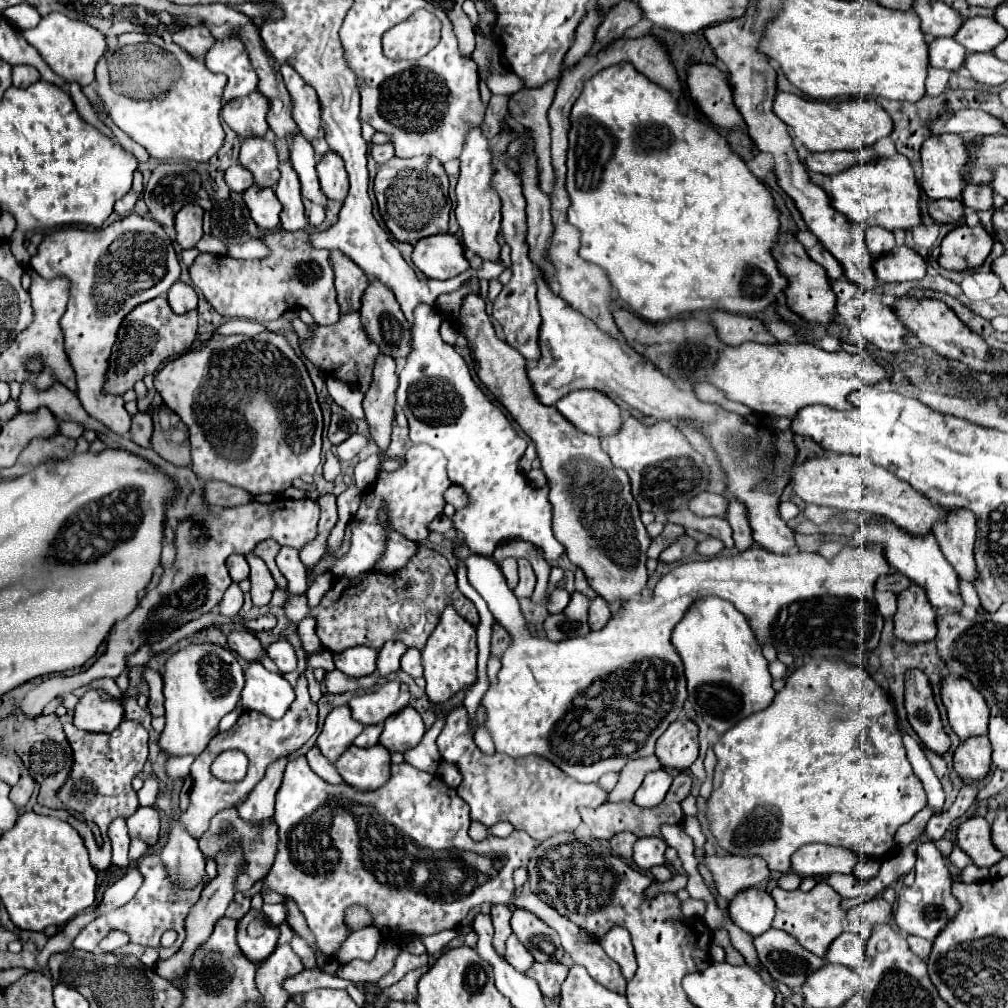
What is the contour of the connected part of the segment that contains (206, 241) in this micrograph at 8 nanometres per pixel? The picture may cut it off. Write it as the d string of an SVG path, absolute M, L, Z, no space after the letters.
M204 234L195 246L201 253L211 253L217 255L226 255L225 244L213 235Z

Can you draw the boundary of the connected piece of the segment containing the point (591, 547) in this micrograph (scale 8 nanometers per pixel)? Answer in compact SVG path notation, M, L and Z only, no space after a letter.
M467 295L467 299L463 299L461 329L467 333L469 347L477 359L481 383L513 415L517 425L537 447L543 473L551 487L553 533L557 541L565 545L569 561L583 569L589 585L607 603L621 605L639 597L649 579L645 551L651 539L639 519L639 507L631 495L627 473L611 465L609 455L599 445L599 437L579 431L555 407L537 403L527 379L525 357L497 337L485 313L485 301L479 295Z

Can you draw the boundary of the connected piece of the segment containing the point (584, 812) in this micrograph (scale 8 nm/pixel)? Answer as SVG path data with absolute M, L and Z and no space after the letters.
M681 773L677 779L673 779L673 785L667 791L665 801L657 807L643 809L643 807L637 807L633 801L621 801L621 803L603 803L595 809L583 807L583 809L579 809L579 813L581 813L583 823L589 827L591 835L595 839L611 839L613 835L621 833L621 831L631 831L637 837L647 837L647 835L659 837L659 825L661 823L681 823L681 819L683 819L681 801L689 795L689 791L691 791L691 777Z

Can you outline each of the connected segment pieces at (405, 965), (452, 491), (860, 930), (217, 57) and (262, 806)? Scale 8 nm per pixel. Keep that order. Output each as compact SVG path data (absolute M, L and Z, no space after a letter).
M399 949L399 955L395 959L395 965L393 969L389 971L389 975L383 975L379 981L373 983L373 987L377 989L387 989L391 985L395 985L399 979L403 979L409 971L415 971L419 967L425 967L429 963L429 957L423 957L423 955L413 955L405 949Z
M451 485L451 487L445 491L445 501L447 501L447 503L453 503L455 509L461 509L461 507L467 503L467 495L465 495L465 491L463 491L461 487Z
M879 897L865 901L865 903L857 905L855 909L857 909L857 913L851 917L849 929L853 933L857 933L863 941L869 939L873 925L887 923L891 917L891 903L887 903L885 899L879 899Z
M233 31L231 35L217 39L203 59L205 59L205 65L213 73L227 75L227 85L223 93L225 101L249 95L257 89L259 77L255 69L251 67L251 61L249 61L249 55L241 41L239 31Z
M279 759L273 765L269 765L265 779L257 783L257 787L251 791L251 795L247 797L247 801L243 805L239 805L239 817L243 821L261 825L263 821L271 819L275 813L275 793L281 785L283 779L283 771L285 771L287 759Z

